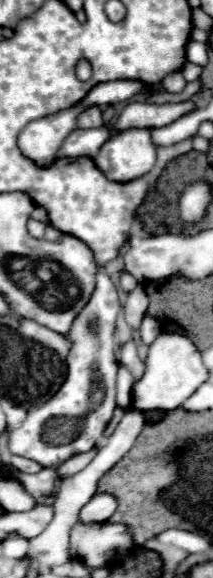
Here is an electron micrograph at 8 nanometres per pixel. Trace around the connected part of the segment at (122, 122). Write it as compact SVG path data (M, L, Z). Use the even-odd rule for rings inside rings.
M181 101L181 103L163 103L163 105L153 105L153 103L129 103L123 113L119 115L113 129L123 131L131 129L131 127L165 127L173 121L177 121L179 117L191 113L195 109L193 101ZM131 115L133 119L125 117Z

